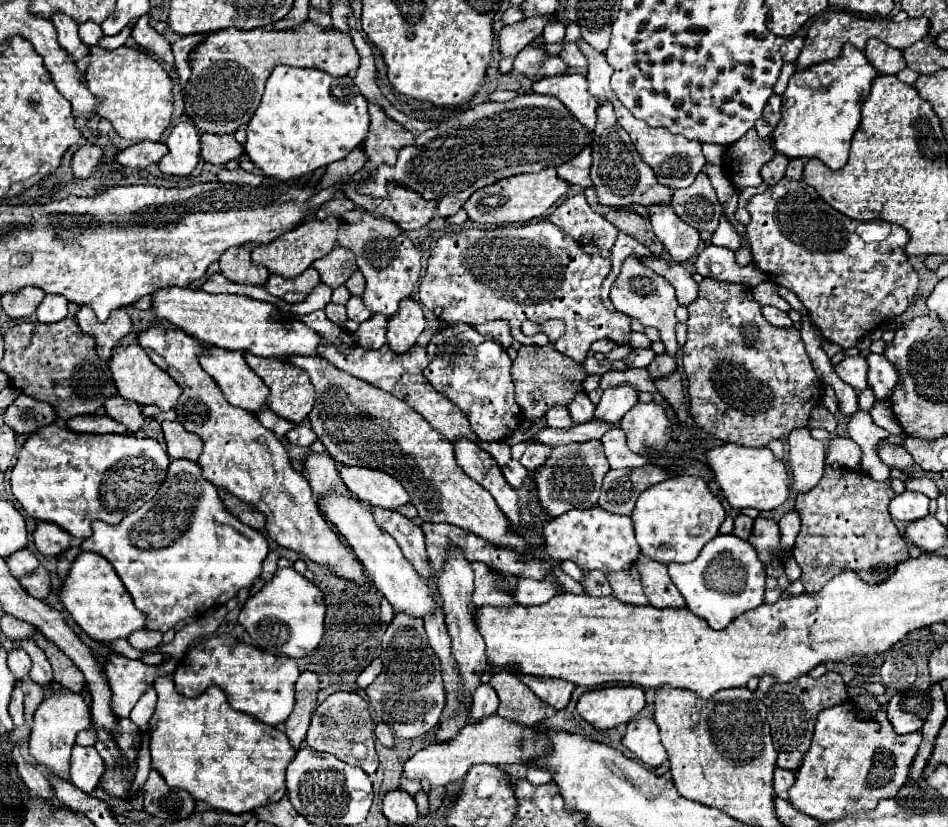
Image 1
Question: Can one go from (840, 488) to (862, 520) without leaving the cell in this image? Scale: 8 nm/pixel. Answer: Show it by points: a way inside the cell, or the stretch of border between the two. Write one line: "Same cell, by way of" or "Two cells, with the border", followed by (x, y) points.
Same cell, by way of (829, 504)

